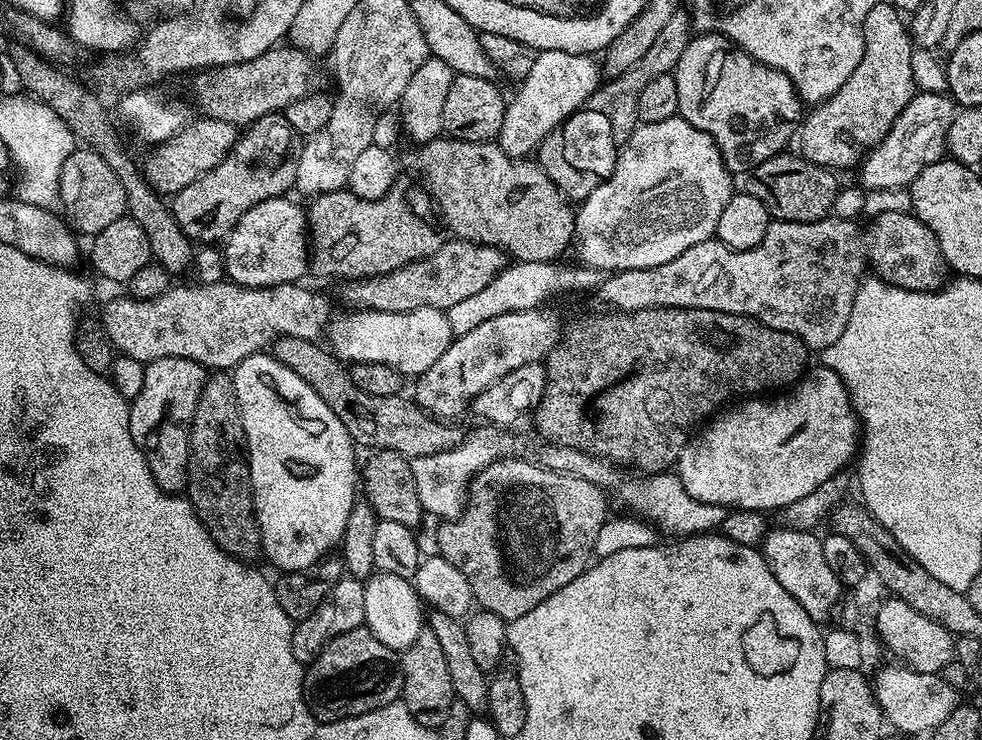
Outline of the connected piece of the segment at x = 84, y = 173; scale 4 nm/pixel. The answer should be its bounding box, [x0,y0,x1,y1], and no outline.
[57,148,127,238]

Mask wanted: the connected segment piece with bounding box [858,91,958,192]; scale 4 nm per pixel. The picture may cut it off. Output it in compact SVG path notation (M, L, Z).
M917 91L912 101L894 118L894 124L880 144L871 148L860 161L858 171L865 189L873 192L892 192L895 188L907 189L934 162L945 159L948 131L952 117L958 111L951 95L943 92Z

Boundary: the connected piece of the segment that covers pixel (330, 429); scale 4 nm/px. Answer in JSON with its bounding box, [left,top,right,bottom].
[231,350,358,573]

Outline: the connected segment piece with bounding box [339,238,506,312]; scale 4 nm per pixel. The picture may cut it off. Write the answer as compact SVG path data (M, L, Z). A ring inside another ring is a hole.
M448 238L438 250L434 250L434 254L418 262L410 262L390 274L341 283L340 300L349 304L349 309L373 312L409 312L419 308L447 310L457 302L478 294L478 290L488 286L505 267L506 254L501 248Z

